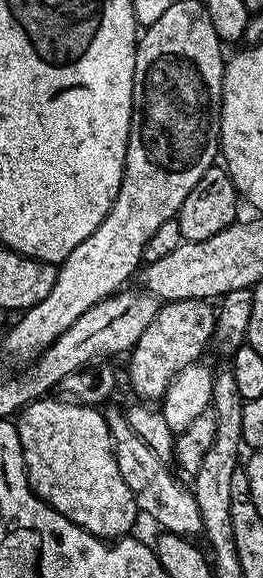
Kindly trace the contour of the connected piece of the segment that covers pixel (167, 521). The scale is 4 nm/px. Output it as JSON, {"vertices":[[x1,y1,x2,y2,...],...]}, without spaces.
{"vertices":[[104,406,102,413,109,425,111,439,115,442,117,469,121,469,121,477,125,485,129,485,129,493,133,493,133,501,137,501,140,512,144,516,148,515,159,526,157,528,164,532,184,537,198,536,203,530,201,513,197,510,197,501,190,486,174,470,171,472,167,468,170,467,168,460,157,457,157,453,153,453,153,449,149,449,149,445,145,445,145,441,141,441,137,433,133,433,126,410,122,406]]}

